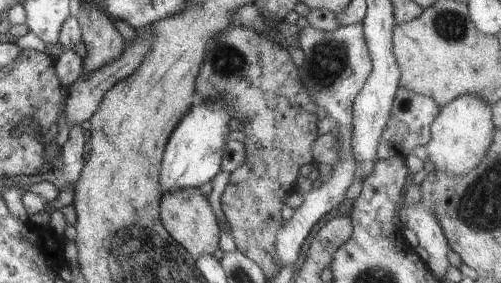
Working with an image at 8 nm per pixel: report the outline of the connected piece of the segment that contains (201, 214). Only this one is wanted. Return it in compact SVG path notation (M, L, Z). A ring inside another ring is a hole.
M199 187L163 193L159 214L167 232L196 259L203 254L213 255L215 250L220 248L219 223L217 223L217 218L209 200L207 200L207 196L201 192Z

